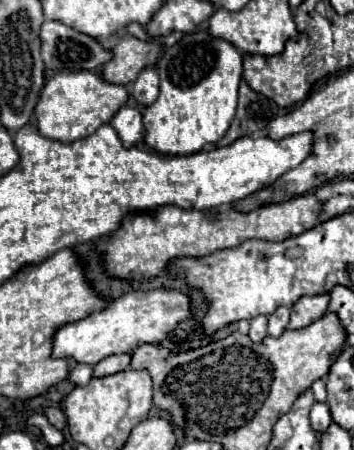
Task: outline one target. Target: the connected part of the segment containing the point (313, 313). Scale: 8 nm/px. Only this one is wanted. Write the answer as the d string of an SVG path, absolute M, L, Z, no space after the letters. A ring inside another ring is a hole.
M315 295L315 297L301 297L293 307L291 307L291 321L289 329L303 329L311 325L313 321L321 319L327 313L329 297L325 295Z

